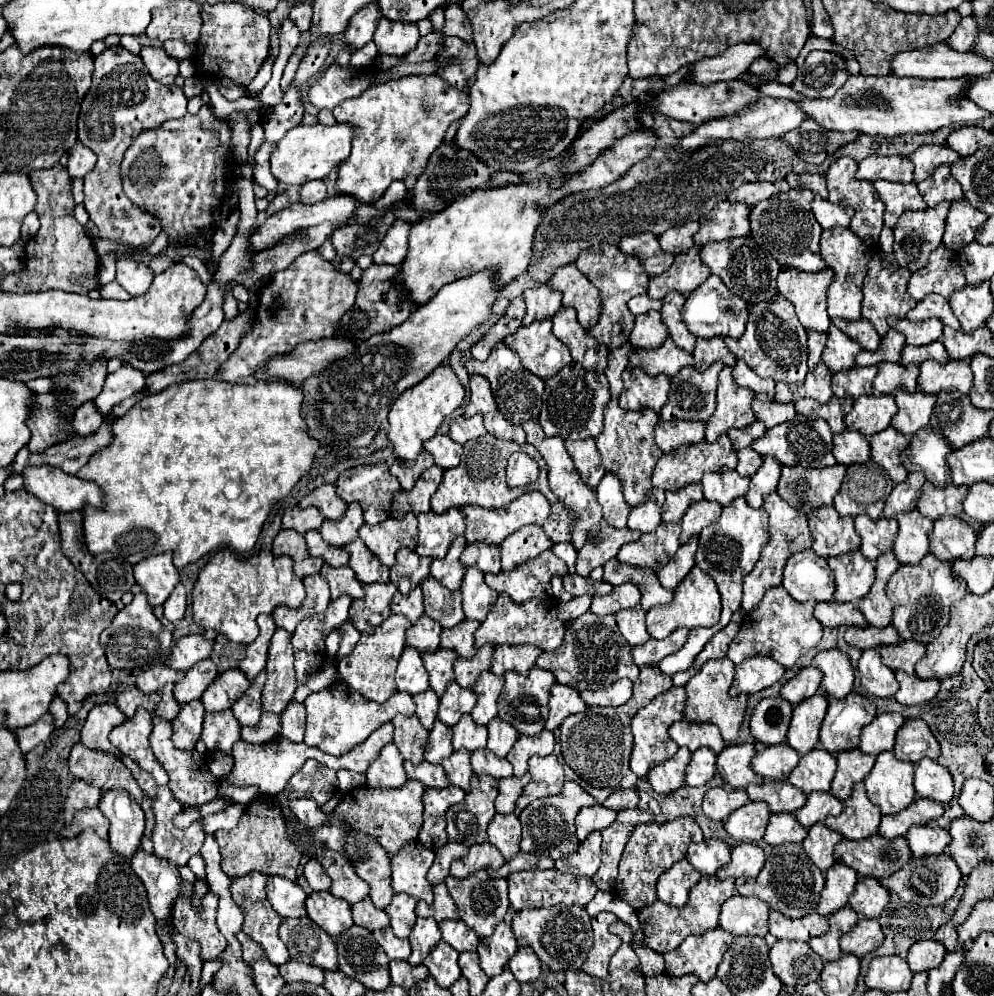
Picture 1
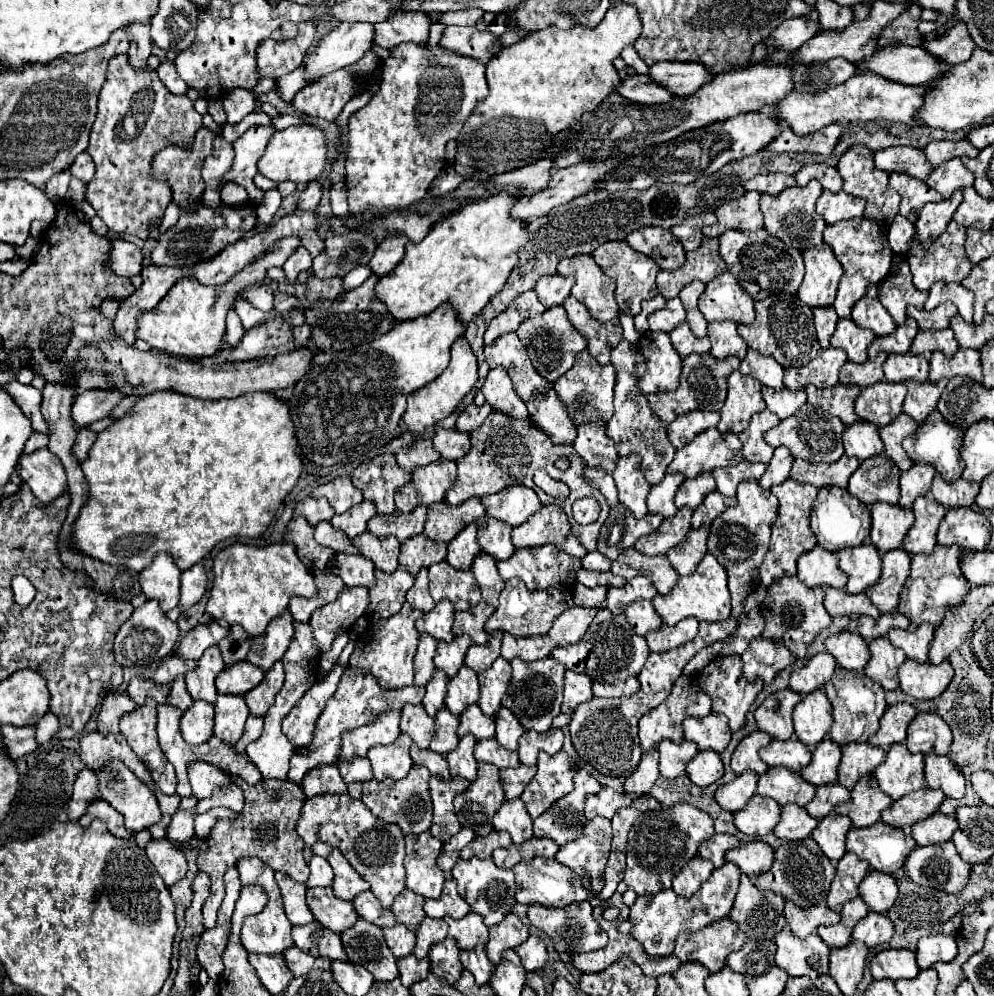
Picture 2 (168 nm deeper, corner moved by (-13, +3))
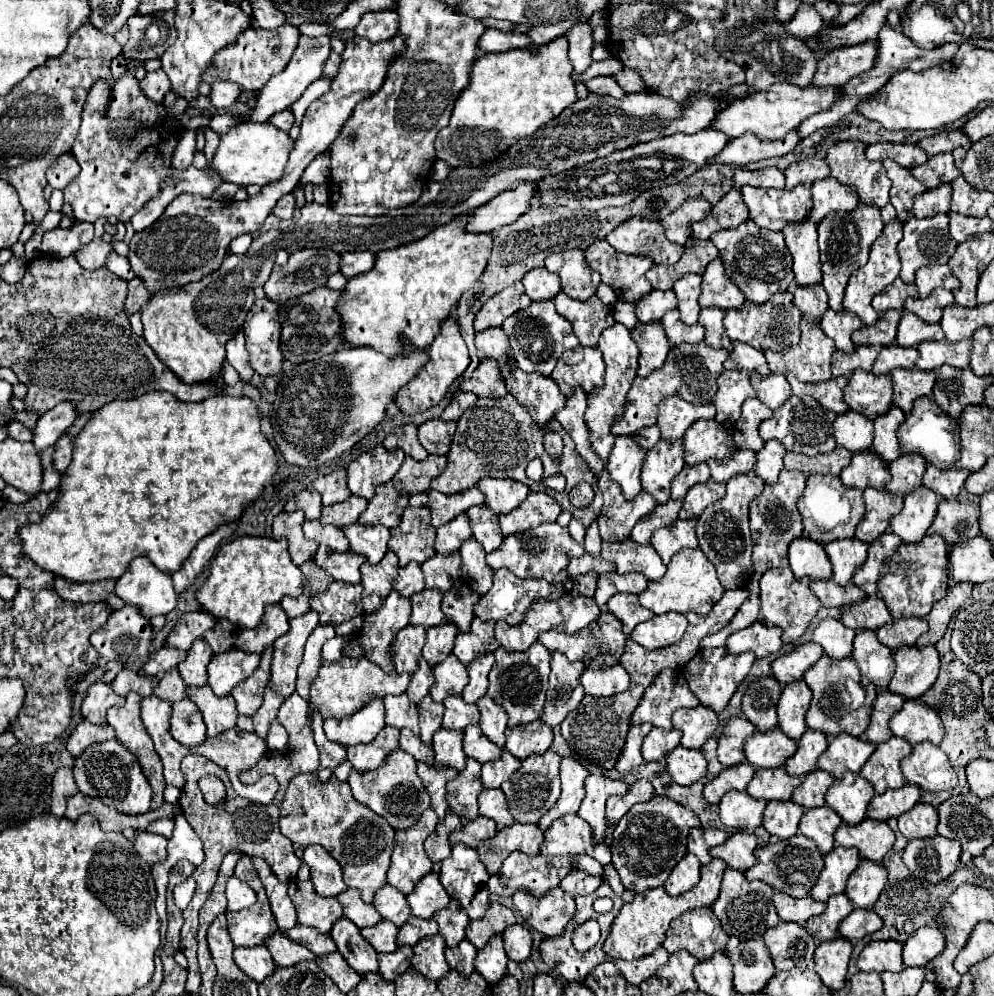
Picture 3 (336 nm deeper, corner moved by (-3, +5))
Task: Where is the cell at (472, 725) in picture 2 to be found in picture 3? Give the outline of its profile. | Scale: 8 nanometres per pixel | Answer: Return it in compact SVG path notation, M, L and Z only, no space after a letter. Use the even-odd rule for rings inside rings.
M460 695L446 697L444 705L446 705L444 723L442 723L444 729L464 731L468 725L476 725L480 721L480 713L478 713L476 705L464 703L464 699Z

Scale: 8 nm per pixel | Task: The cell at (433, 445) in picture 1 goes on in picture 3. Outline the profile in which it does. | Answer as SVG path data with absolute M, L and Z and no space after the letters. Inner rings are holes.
M430 419L418 427L418 439L430 455L446 455L456 431L456 423Z

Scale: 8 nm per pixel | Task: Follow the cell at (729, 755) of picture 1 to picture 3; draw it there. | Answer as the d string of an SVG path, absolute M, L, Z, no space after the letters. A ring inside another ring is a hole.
M734 717L722 729L722 737L718 739L718 761L724 767L744 763L744 743L748 737L756 733L756 727L744 717Z

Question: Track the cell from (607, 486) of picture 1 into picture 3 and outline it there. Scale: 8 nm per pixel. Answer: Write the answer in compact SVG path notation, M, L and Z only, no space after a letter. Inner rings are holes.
M618 437L608 455L608 477L620 485L626 499L634 499L640 493L640 469L644 457L646 451L632 437Z

